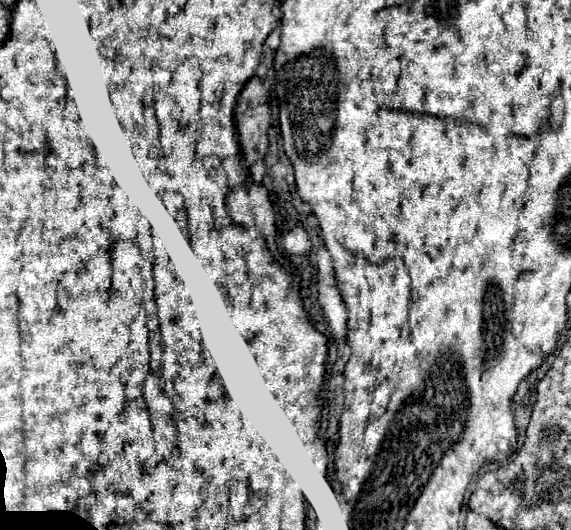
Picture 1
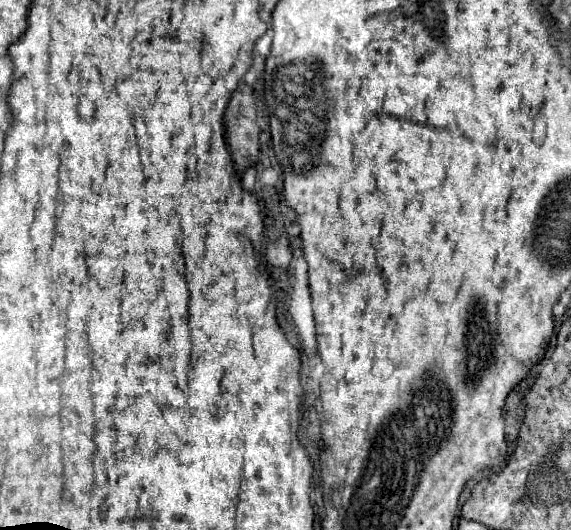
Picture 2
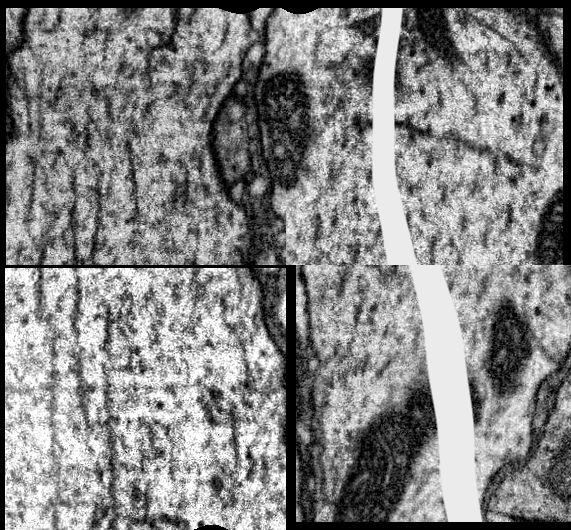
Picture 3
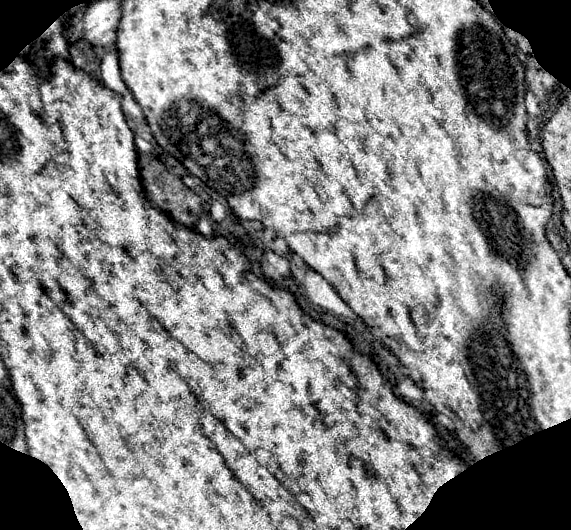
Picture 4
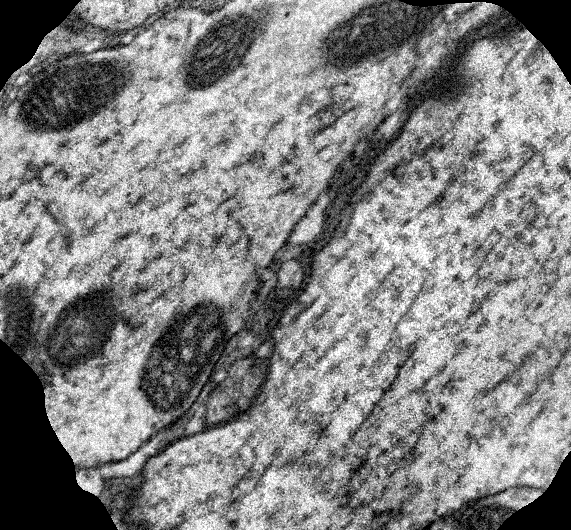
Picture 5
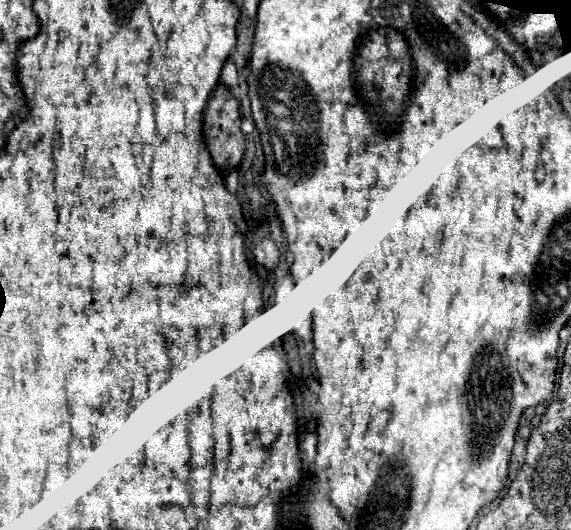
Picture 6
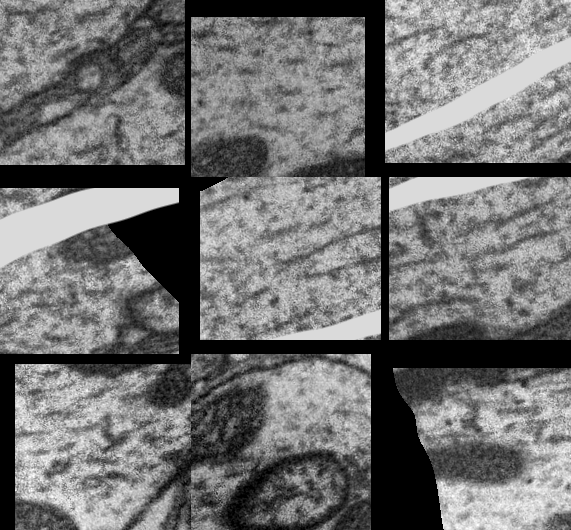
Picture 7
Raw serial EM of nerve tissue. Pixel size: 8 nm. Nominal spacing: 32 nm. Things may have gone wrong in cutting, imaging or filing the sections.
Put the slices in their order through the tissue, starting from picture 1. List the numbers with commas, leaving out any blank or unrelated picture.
1, 2, 3, 4, 5, 6, 7

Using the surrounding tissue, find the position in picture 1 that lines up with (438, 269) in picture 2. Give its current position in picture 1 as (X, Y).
(457, 259)

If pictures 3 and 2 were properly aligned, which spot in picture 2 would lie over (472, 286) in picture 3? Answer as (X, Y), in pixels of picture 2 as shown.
(445, 296)

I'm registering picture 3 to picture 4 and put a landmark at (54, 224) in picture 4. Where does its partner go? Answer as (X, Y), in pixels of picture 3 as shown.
(120, 99)

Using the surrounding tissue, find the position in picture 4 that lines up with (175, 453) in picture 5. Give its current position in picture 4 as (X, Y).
(118, 126)

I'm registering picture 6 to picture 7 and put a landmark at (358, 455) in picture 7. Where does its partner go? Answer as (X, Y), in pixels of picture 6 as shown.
(366, 3)

